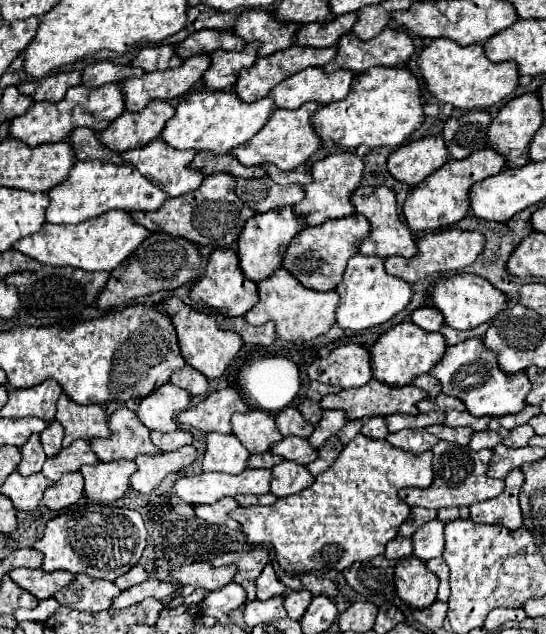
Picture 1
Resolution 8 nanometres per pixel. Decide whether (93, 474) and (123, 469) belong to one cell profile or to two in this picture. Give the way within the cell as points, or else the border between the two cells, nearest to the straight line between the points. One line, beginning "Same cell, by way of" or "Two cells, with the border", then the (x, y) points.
Same cell, by way of (108, 468)

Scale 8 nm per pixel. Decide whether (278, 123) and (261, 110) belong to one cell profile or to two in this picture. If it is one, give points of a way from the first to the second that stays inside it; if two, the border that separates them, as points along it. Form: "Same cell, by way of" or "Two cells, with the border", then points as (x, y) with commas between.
Two cells, with the border (232, 152), (236, 147), (247, 143), (254, 135), (257, 135), (258, 131), (262, 130), (262, 127), (270, 119), (270, 115), (277, 108)

